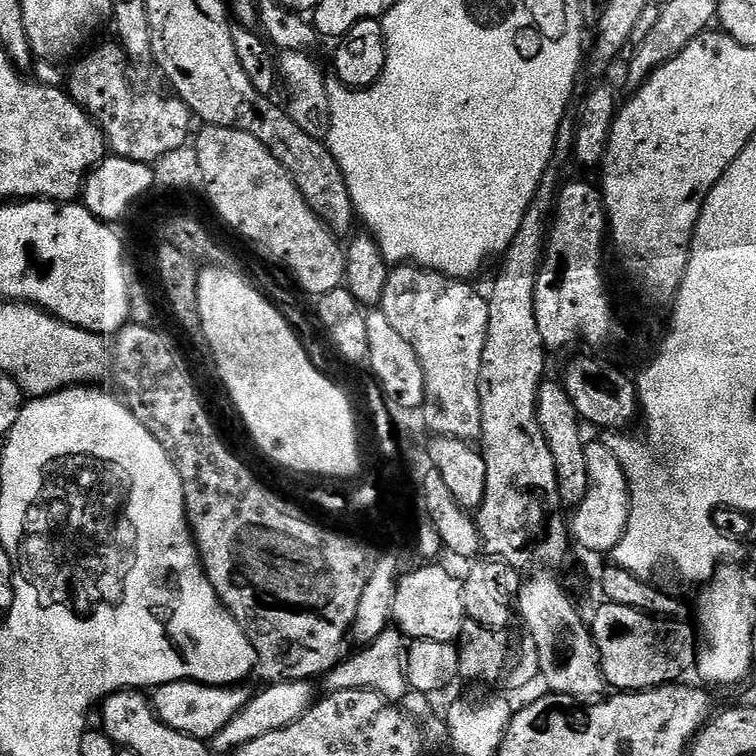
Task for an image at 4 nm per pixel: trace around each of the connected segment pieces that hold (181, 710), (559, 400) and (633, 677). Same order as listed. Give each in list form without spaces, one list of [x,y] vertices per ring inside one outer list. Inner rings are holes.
[[[179,680],[160,685],[151,693],[150,699],[152,709],[162,722],[166,722],[166,726],[208,742],[248,705],[250,692],[244,686],[196,684],[193,680]]]
[[[545,379],[538,392],[538,426],[542,426],[542,434],[546,438],[546,446],[550,446],[550,454],[554,454],[554,470],[560,487],[560,499],[565,505],[577,506],[587,494],[586,472],[586,437],[585,429],[578,410],[574,410],[574,402],[570,402],[570,394],[566,394],[563,383],[559,379]]]
[[[604,602],[601,603],[601,605],[601,608],[596,612],[596,617],[590,620],[590,627],[598,650],[600,651],[600,673],[604,675],[605,685],[607,685],[609,689],[612,688],[612,690],[619,690],[620,692],[645,692],[648,688],[661,688],[664,684],[675,684],[683,681],[685,679],[684,675],[686,675],[688,671],[691,673],[693,669],[695,669],[698,640],[695,635],[692,637],[692,632],[686,625],[680,624],[684,622],[677,622],[672,618],[654,616],[651,612],[643,612],[634,606],[622,606],[621,604],[613,604],[611,602]]]

